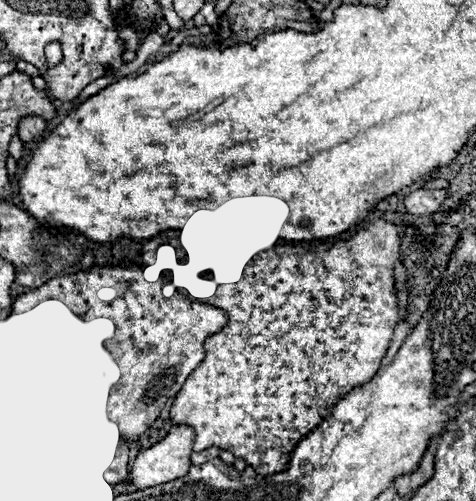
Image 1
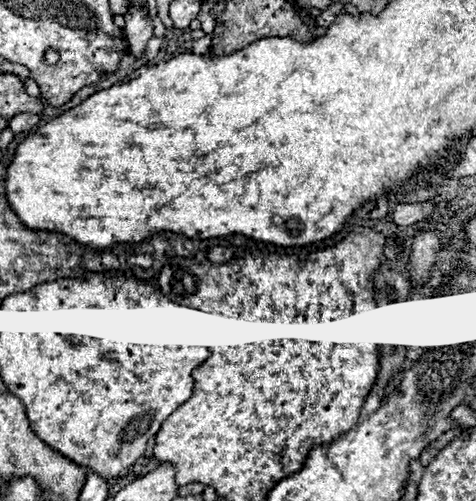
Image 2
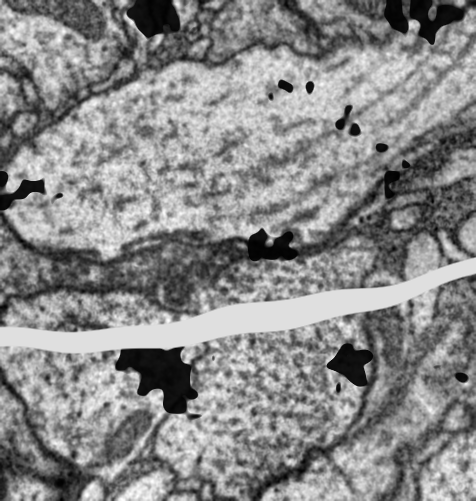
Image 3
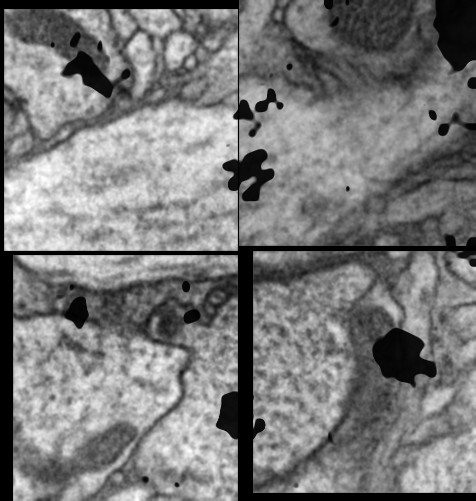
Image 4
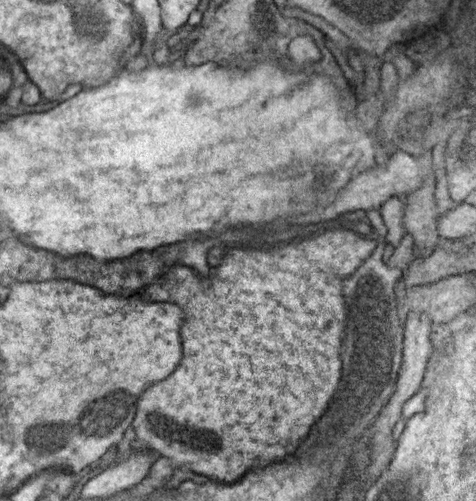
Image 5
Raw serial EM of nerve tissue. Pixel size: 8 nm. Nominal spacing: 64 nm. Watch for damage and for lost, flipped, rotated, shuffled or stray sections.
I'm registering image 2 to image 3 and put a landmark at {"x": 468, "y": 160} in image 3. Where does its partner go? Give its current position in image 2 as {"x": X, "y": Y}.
{"x": 469, "y": 151}

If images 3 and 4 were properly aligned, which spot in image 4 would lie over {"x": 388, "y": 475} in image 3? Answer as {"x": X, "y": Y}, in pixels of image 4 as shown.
{"x": 372, "y": 477}

